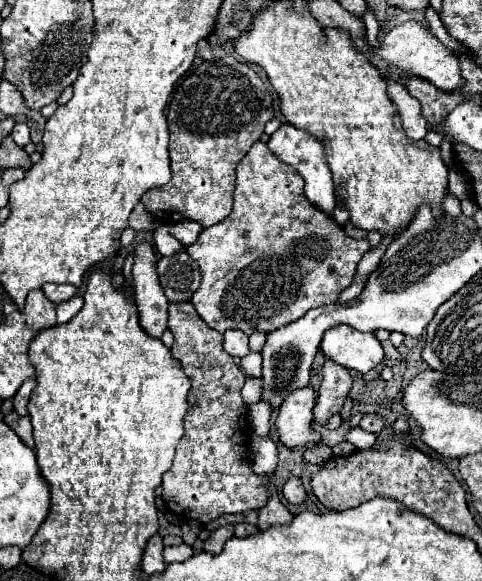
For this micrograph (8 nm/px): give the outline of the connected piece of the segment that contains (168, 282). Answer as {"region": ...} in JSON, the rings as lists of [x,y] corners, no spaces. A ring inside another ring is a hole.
{"region":[[[180,250],[172,256],[160,256],[158,264],[158,278],[170,302],[180,302],[192,298],[192,294],[200,286],[201,275],[199,267],[186,250]]]}

